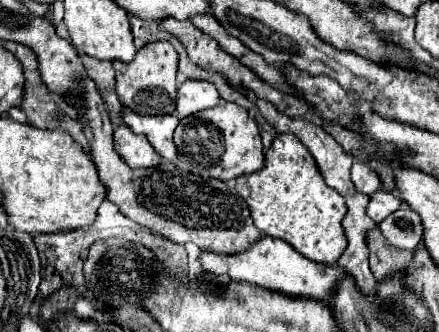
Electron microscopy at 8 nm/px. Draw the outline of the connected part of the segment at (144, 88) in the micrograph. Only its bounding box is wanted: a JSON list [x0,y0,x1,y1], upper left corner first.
[114,42,178,116]

